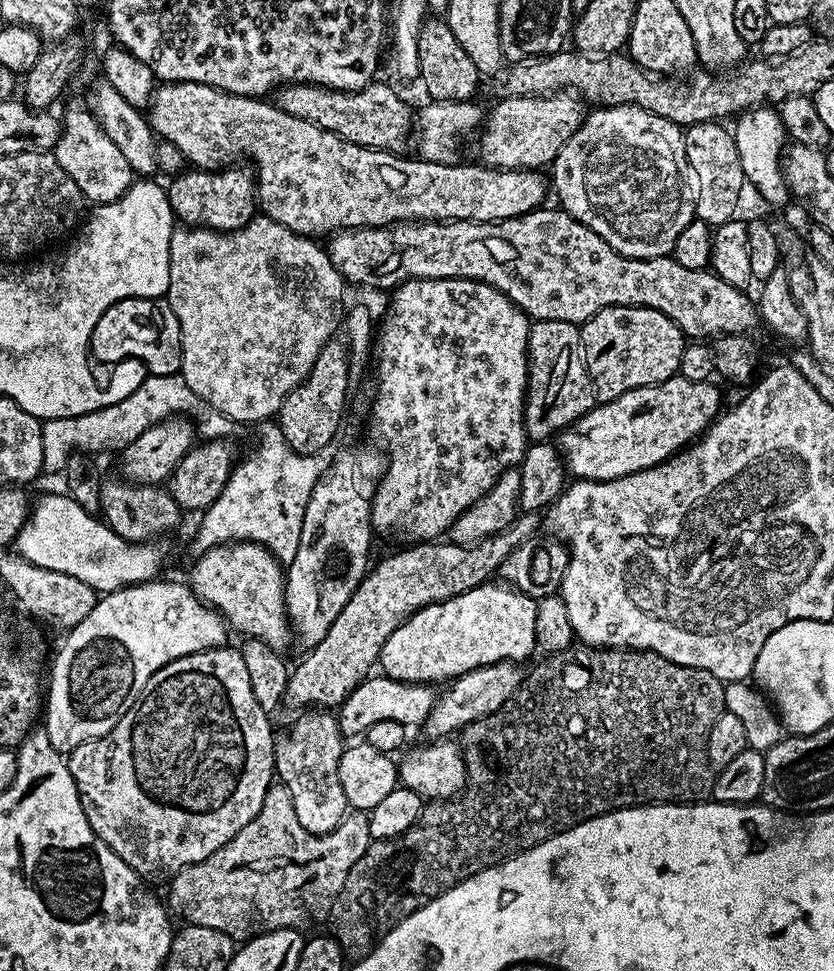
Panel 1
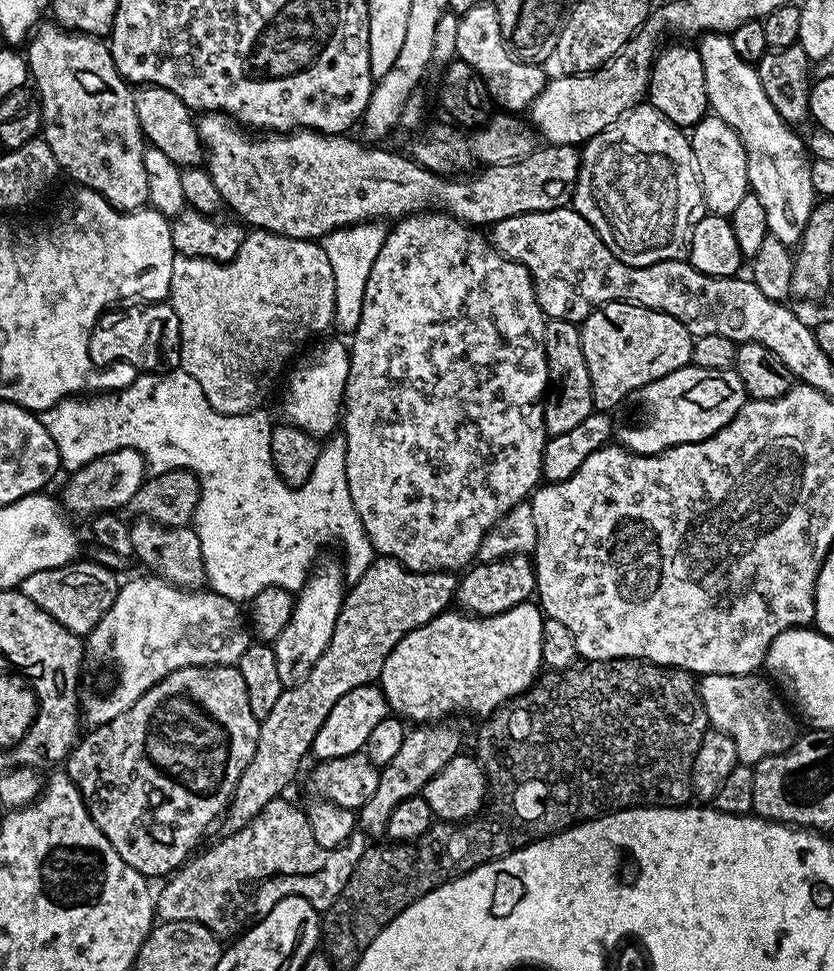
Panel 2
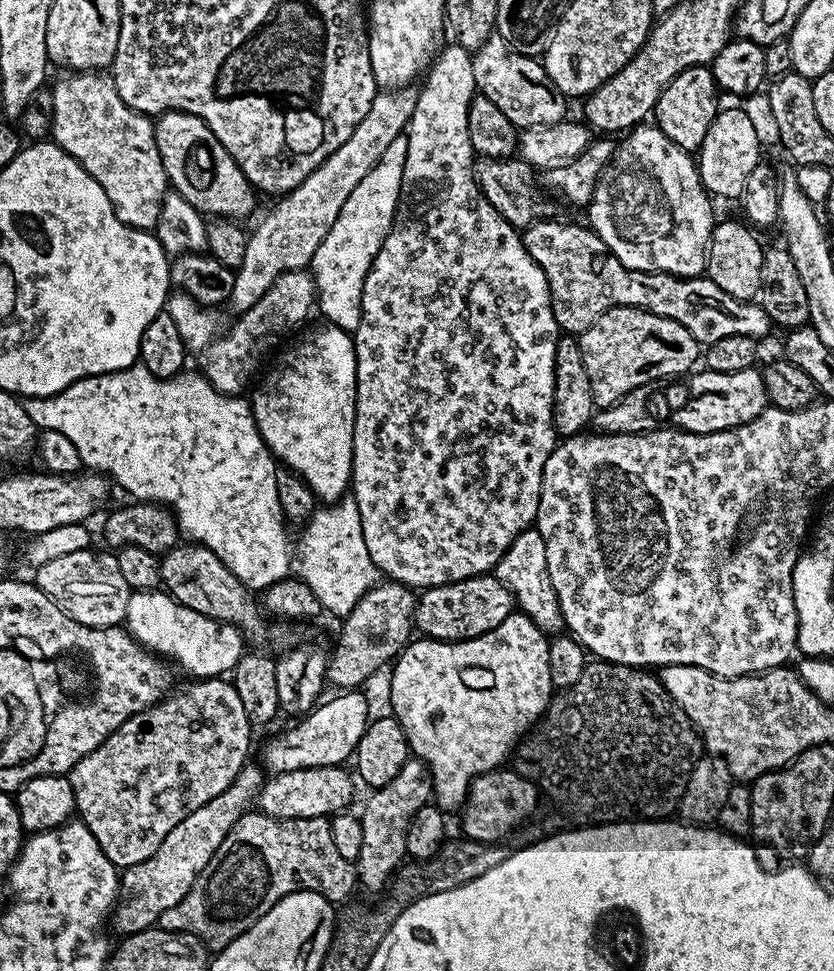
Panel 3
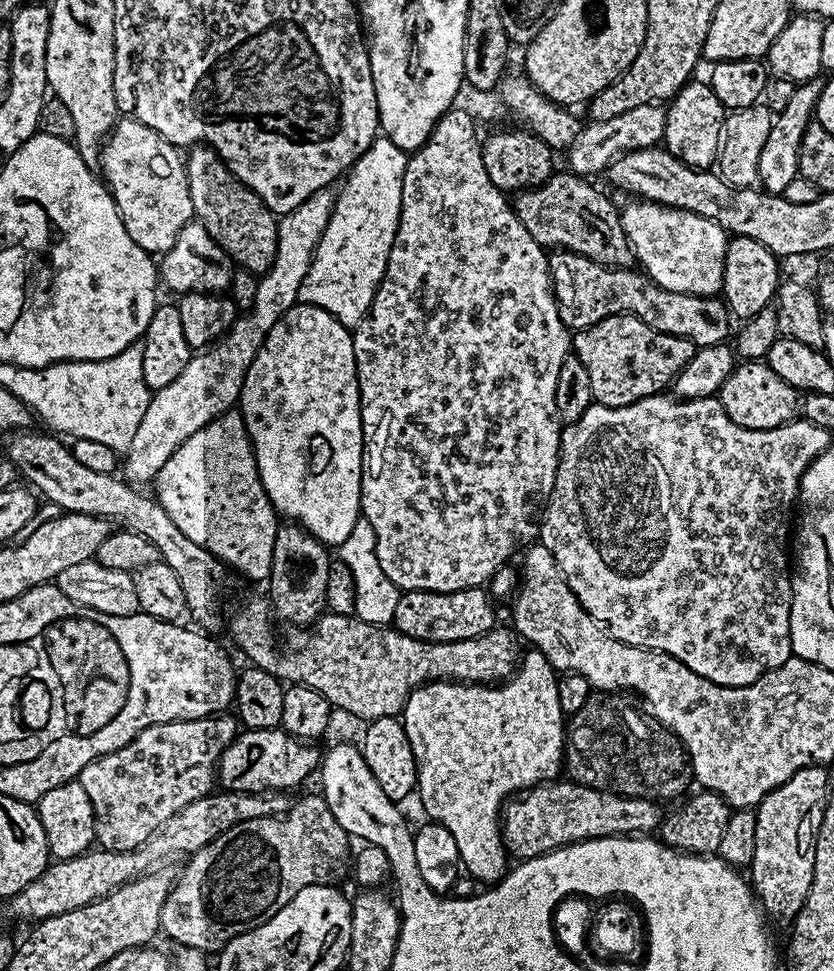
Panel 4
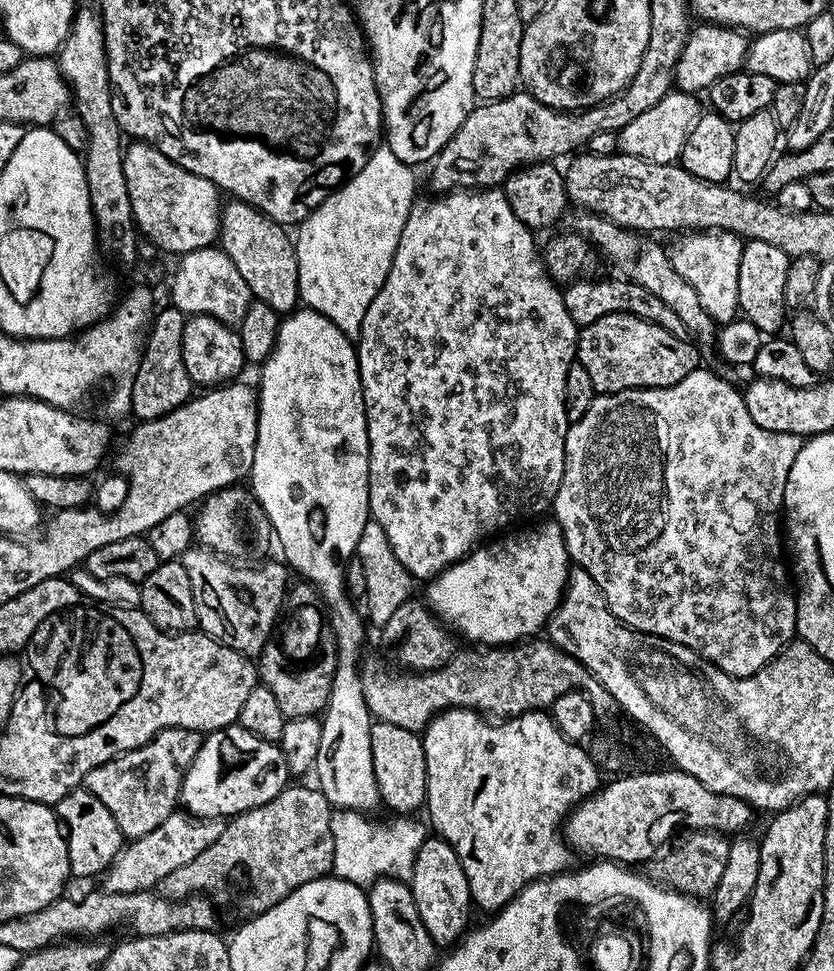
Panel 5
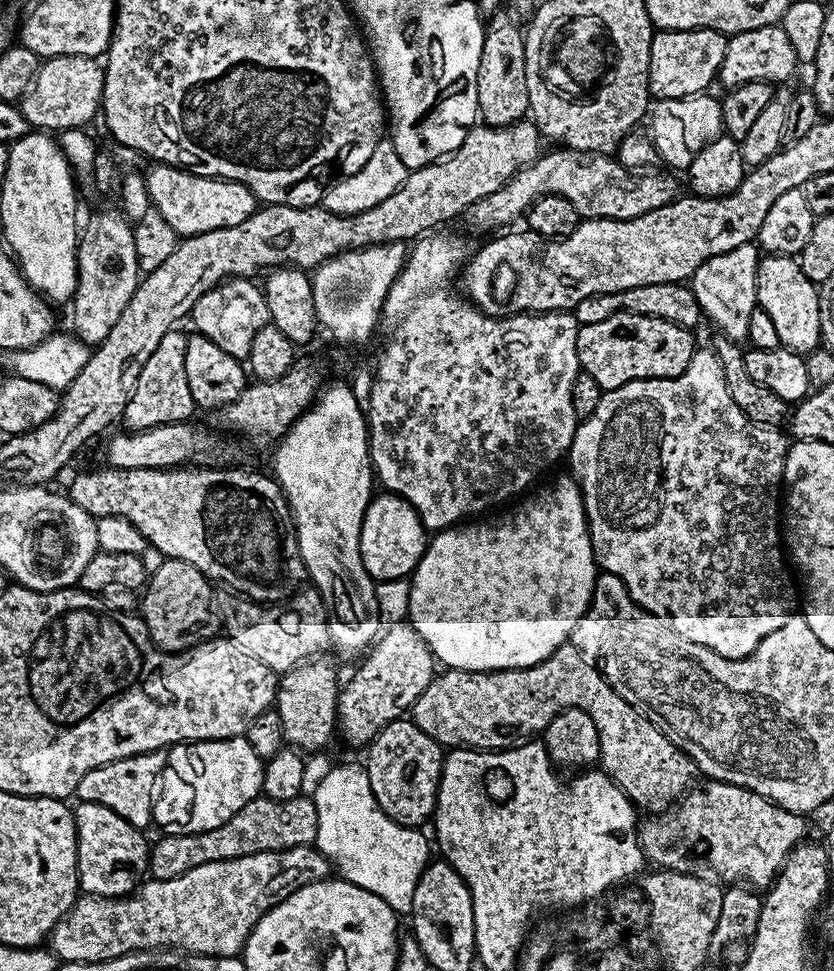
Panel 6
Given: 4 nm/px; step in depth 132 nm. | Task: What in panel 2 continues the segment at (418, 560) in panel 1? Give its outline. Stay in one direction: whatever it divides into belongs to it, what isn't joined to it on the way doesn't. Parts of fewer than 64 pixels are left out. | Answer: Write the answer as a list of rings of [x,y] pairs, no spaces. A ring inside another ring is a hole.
[[[389,556],[373,559],[366,574],[362,574],[362,578],[355,581],[345,595],[338,622],[334,626],[334,634],[330,638],[330,646],[326,646],[322,658],[314,662],[310,674],[306,674],[302,682],[298,682],[293,688],[285,688],[278,698],[278,703],[270,709],[270,714],[266,714],[266,718],[260,721],[258,746],[254,746],[254,758],[250,766],[246,766],[242,778],[238,778],[232,803],[228,805],[222,820],[225,833],[231,834],[242,830],[271,800],[281,799],[287,793],[284,791],[287,790],[288,783],[295,778],[304,755],[307,757],[311,753],[314,738],[318,730],[322,730],[322,722],[326,722],[326,714],[334,710],[338,698],[342,698],[342,694],[350,694],[350,690],[358,690],[358,686],[376,684],[382,674],[382,666],[386,666],[390,650],[394,650],[394,646],[398,646],[398,642],[402,642],[402,638],[406,638],[410,630],[418,630],[418,626],[430,622],[445,611],[455,601],[457,583],[457,577],[451,572],[412,572]]]

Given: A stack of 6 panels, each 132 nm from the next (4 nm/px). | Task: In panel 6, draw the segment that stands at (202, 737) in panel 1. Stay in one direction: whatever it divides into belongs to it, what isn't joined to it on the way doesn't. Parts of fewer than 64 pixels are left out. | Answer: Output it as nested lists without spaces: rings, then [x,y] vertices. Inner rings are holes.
[[[167,751],[143,752],[130,758],[115,760],[109,764],[90,770],[90,774],[82,777],[74,793],[80,802],[94,802],[98,806],[106,806],[106,810],[114,810],[118,818],[126,818],[130,826],[144,830],[152,824],[152,805],[158,791],[160,775],[168,761]]]

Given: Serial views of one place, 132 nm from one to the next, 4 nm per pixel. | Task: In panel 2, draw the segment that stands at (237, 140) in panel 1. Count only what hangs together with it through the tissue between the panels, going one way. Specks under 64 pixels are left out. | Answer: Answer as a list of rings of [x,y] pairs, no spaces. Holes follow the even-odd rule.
[[[223,112],[201,115],[198,127],[206,153],[206,169],[223,203],[228,208],[232,207],[245,225],[295,240],[319,241],[336,229],[349,228],[351,224],[395,222],[427,208],[447,212],[465,224],[494,226],[499,220],[518,214],[569,207],[580,173],[581,153],[571,144],[537,147],[535,152],[522,158],[522,162],[485,167],[480,170],[484,172],[477,171],[471,178],[445,178],[428,171],[407,155],[395,156],[384,148],[363,148],[358,141],[347,140],[349,137],[344,134],[328,135],[307,130],[287,134],[253,134]]]

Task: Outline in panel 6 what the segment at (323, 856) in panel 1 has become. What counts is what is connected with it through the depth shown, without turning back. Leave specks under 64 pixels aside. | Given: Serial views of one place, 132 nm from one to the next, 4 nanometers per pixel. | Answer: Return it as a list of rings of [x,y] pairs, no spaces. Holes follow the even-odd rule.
[[[301,794],[285,801],[257,798],[246,802],[246,806],[242,806],[242,810],[238,810],[238,814],[234,814],[222,826],[218,826],[214,830],[195,832],[194,834],[174,834],[173,836],[161,835],[159,837],[161,840],[157,844],[155,841],[148,853],[148,872],[151,879],[154,880],[178,878],[182,874],[186,874],[186,870],[194,870],[194,866],[202,866],[206,862],[229,860],[259,852],[280,852],[283,848],[293,848],[299,844],[312,846],[315,845],[317,834],[318,810],[307,795]]]

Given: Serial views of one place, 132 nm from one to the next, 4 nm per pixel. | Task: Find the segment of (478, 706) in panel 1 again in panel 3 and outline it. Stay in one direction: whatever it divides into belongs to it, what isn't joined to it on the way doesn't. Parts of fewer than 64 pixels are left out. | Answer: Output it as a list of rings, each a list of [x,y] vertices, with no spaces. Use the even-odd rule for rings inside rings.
[[[409,758],[406,766],[386,786],[375,789],[371,795],[372,797],[364,804],[364,812],[359,813],[360,825],[362,826],[362,850],[354,862],[354,867],[356,879],[361,889],[383,893],[389,887],[392,877],[400,871],[408,856],[407,838],[413,818],[418,814],[418,810],[425,808],[433,799],[432,776],[428,773],[428,765],[422,763],[421,760]]]

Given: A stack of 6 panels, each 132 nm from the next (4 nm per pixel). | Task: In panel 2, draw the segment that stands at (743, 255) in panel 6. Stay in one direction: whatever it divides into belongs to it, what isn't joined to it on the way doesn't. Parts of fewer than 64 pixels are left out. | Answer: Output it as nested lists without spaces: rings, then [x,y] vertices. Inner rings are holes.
[[[644,102],[632,109],[617,124],[611,124],[602,134],[590,138],[583,145],[580,173],[572,195],[571,207],[606,242],[606,246],[624,264],[648,268],[663,260],[683,260],[694,226],[706,215],[704,191],[696,174],[692,158],[691,139],[664,117],[651,103]]]

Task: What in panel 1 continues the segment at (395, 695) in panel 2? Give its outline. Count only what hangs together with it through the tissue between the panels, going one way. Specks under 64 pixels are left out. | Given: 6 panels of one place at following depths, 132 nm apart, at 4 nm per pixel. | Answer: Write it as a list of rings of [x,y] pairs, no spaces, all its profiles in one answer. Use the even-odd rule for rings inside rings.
[[[489,582],[474,590],[466,590],[466,594],[458,594],[441,604],[431,604],[418,610],[386,642],[380,651],[378,668],[391,680],[401,680],[403,684],[426,684],[436,686],[439,680],[451,682],[457,676],[466,674],[475,668],[487,664],[497,664],[503,660],[524,662],[531,652],[537,651],[534,638],[534,614],[536,601],[531,596],[516,591],[511,586],[500,582]]]

